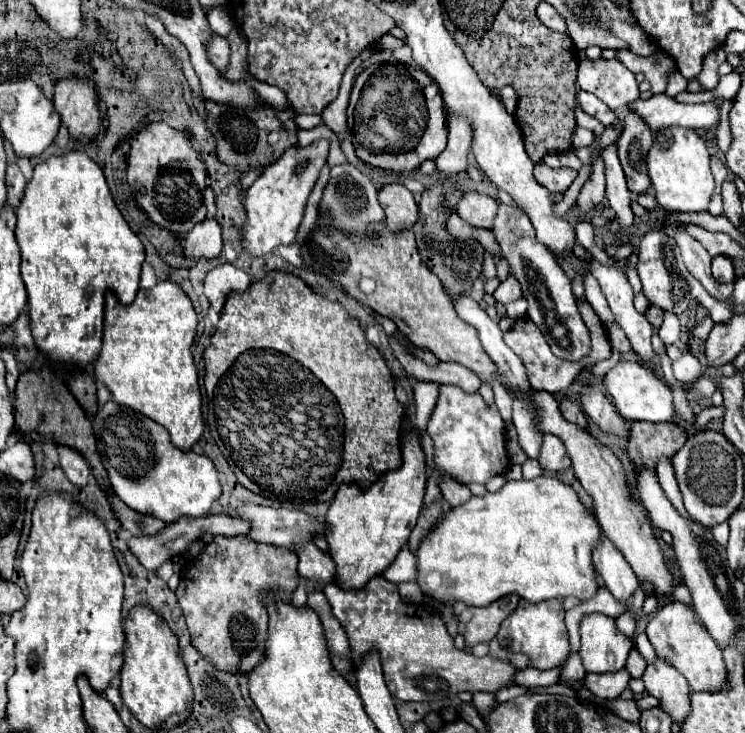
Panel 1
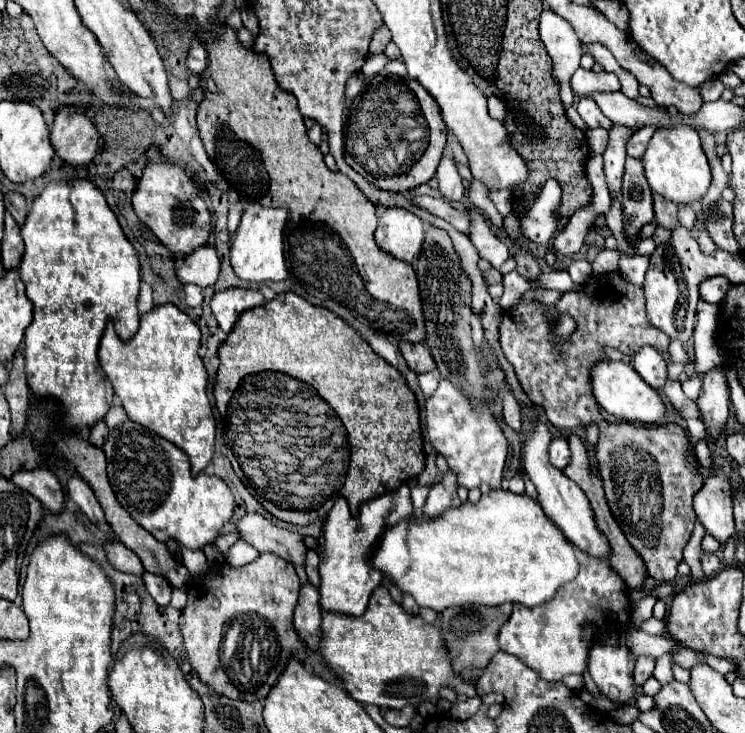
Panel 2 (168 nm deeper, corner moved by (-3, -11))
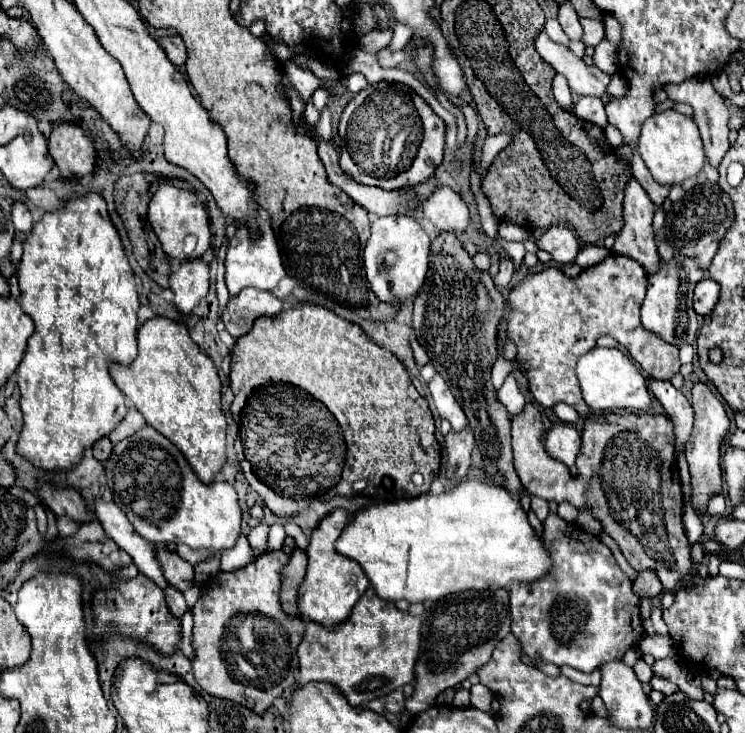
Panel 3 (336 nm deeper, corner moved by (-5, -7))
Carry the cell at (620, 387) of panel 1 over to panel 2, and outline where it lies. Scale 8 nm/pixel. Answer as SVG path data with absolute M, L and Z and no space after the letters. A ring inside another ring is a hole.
M601 360L591 372L593 382L593 394L601 408L605 408L609 414L627 420L627 422L641 422L641 424L661 424L665 420L665 404L655 388L649 388L635 368L627 362L613 362L613 360Z

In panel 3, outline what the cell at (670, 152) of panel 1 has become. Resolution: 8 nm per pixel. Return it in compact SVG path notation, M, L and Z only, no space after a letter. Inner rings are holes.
M665 110L649 116L641 128L637 148L651 176L659 184L667 184L667 186L683 184L685 178L699 174L705 164L705 152L703 152L697 124L693 122L693 118L679 114L677 110Z

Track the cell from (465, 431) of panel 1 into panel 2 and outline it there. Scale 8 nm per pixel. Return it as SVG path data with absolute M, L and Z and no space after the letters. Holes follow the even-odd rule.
M441 380L439 388L425 404L425 420L433 448L447 460L459 486L469 490L479 488L481 484L489 484L495 490L501 488L507 460L507 438L495 422L487 402L471 402L459 388L449 384L449 380Z

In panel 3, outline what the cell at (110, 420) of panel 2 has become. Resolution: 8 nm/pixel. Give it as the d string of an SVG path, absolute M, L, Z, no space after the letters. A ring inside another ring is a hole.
M129 406L129 412L127 416L123 418L123 422L109 434L109 440L113 444L117 444L119 440L125 440L127 436L131 436L131 432L139 432L139 428L143 428L147 422L143 418L143 414L135 408L135 406Z

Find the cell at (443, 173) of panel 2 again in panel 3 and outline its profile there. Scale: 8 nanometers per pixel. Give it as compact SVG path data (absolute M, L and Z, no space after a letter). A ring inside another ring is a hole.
M449 186L439 188L425 200L423 218L429 220L437 232L463 232L469 226L467 206Z

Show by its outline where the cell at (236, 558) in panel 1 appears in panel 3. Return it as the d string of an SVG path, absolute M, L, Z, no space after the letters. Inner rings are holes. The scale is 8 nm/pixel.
M277 550L265 552L239 570L219 572L213 586L203 592L191 608L195 620L195 658L191 664L197 684L207 694L239 702L255 714L263 714L275 698L283 696L287 686L295 684L297 646L303 638L305 626L301 618L287 616L279 602L281 568L285 564L287 554ZM247 664L255 668L259 678L247 678Z

